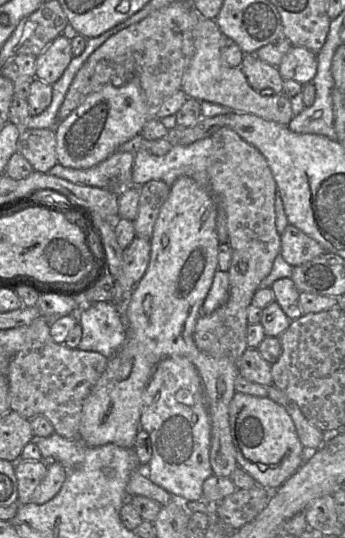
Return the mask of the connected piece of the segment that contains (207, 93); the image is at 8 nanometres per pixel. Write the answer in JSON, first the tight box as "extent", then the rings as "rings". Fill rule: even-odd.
{"extent":[181,16,294,125],"rings":[[[199,16],[194,29],[195,54],[183,74],[181,90],[188,98],[219,104],[234,112],[254,114],[266,120],[288,125],[294,117],[290,98],[284,93],[261,95],[250,86],[240,67],[225,66],[220,53],[223,37],[215,20]]]}

